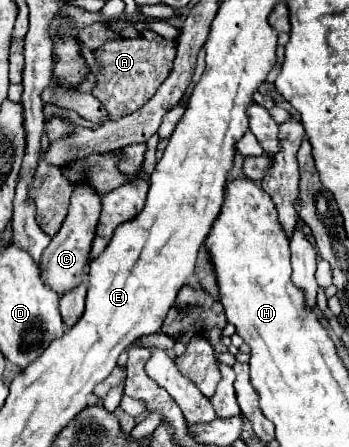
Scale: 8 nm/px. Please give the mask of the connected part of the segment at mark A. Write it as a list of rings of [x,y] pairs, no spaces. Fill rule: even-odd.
[[[144,37],[110,41],[102,49],[98,49],[96,59],[100,59],[104,69],[96,75],[98,83],[92,95],[98,97],[98,101],[106,107],[108,119],[116,121],[124,115],[130,115],[136,109],[140,109],[148,99],[152,99],[152,95],[170,75],[174,65],[174,55],[176,55],[174,41],[148,41]],[[104,85],[114,85],[114,87],[104,89]]]

